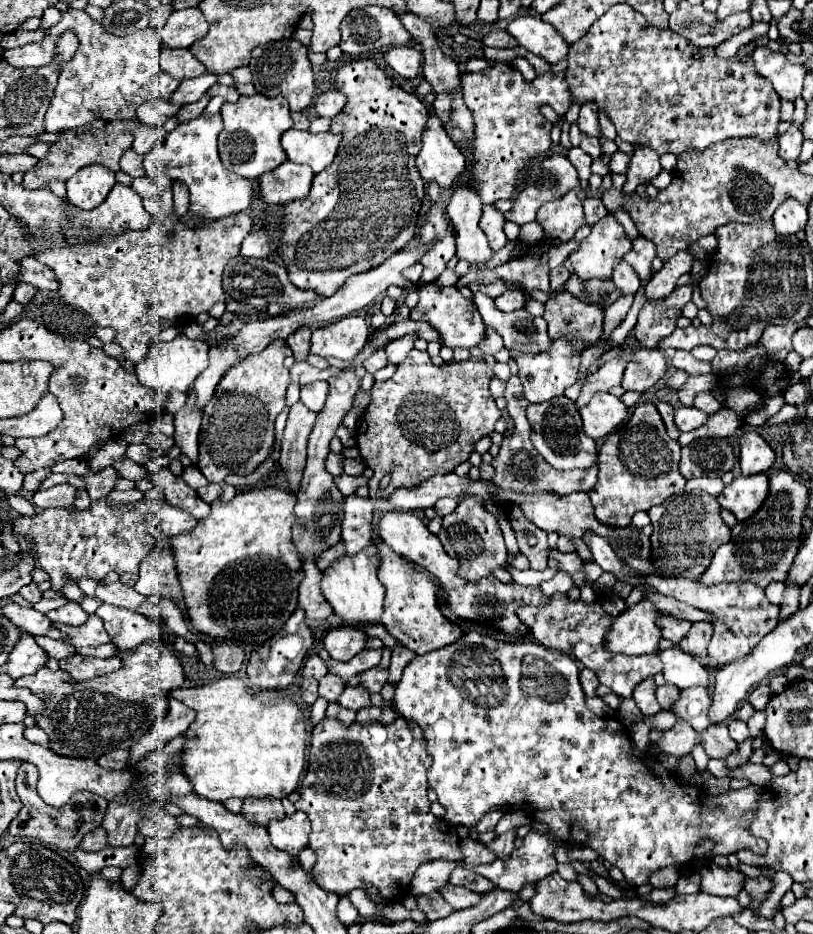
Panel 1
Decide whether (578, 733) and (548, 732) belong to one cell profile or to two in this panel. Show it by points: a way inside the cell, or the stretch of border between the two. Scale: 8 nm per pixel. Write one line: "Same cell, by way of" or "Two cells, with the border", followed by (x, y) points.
Same cell, by way of (563, 729)

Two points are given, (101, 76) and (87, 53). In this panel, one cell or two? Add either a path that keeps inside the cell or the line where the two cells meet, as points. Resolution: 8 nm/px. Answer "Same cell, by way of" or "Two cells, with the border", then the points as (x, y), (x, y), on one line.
Same cell, by way of (97, 71), (93, 61)

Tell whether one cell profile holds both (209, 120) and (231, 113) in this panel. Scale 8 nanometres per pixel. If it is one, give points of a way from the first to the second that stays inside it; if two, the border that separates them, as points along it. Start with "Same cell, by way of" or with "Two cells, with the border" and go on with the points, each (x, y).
Two cells, with the border (225, 102), (221, 108), (223, 129), (217, 140), (220, 159), (228, 171), (240, 175), (240, 177), (253, 180)

